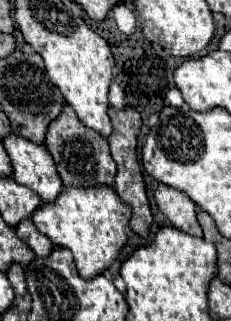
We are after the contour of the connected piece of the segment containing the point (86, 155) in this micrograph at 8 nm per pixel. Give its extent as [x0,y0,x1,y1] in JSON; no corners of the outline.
[44,103,116,187]

